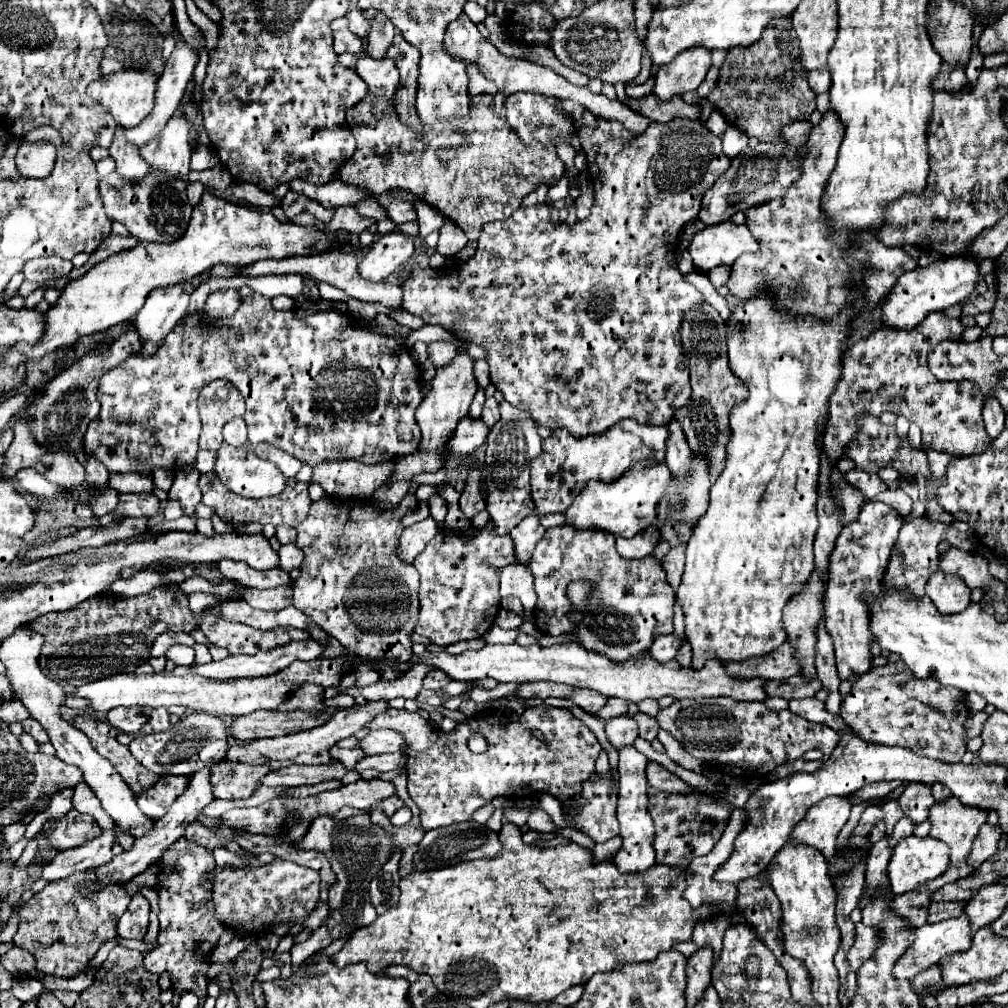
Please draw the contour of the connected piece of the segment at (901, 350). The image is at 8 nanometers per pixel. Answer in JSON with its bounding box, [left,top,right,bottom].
[824,310,992,464]

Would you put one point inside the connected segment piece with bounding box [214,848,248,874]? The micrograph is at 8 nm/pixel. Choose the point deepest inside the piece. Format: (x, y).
(222, 857)

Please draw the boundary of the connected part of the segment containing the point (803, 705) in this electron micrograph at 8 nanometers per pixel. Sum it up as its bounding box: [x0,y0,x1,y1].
[790,698,846,728]

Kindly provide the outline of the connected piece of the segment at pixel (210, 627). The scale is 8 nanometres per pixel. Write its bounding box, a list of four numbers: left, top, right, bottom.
[200,616,310,654]

